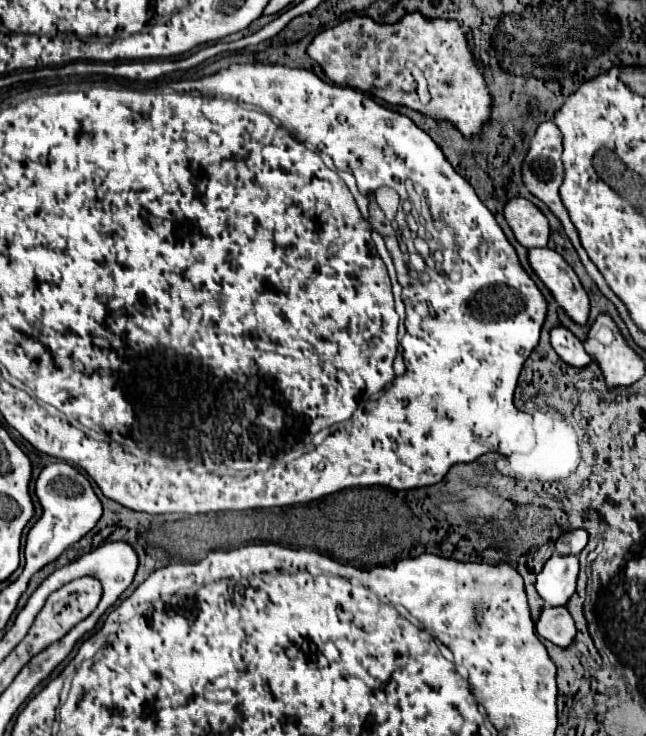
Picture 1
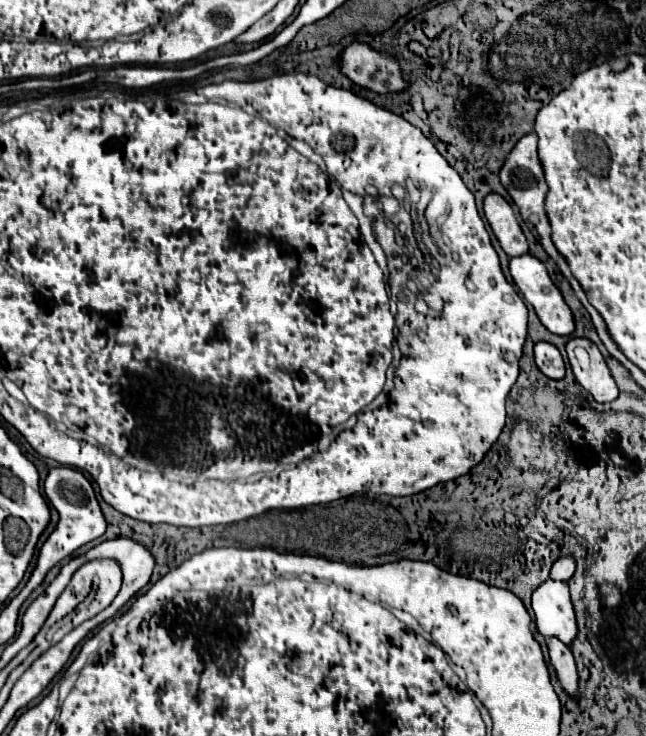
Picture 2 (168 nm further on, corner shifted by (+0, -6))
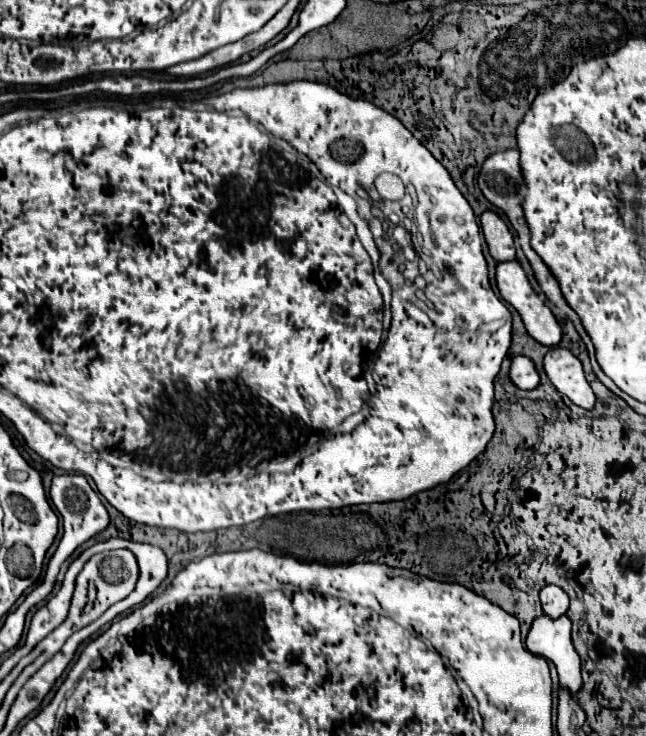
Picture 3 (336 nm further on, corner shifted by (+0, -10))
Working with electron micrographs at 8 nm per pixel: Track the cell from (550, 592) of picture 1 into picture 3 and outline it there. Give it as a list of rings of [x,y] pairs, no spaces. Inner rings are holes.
[[[543,614],[537,618],[527,634],[527,650],[551,660],[557,666],[561,688],[577,696],[583,688],[581,660],[571,642],[571,620],[567,616],[549,620]]]

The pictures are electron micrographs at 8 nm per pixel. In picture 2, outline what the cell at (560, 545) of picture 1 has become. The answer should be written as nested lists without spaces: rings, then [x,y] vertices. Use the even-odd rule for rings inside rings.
[[[571,554],[567,556],[559,556],[551,568],[551,578],[557,580],[569,580],[575,572],[575,558]]]

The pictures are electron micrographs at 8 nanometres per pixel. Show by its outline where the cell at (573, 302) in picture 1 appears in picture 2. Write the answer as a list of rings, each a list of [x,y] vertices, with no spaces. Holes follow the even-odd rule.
[[[525,254],[525,256],[511,258],[509,270],[511,270],[511,276],[513,276],[515,286],[519,288],[519,292],[523,294],[523,298],[533,304],[539,320],[547,326],[547,330],[553,332],[553,334],[559,334],[559,336],[571,336],[573,330],[575,330],[573,312],[571,312],[569,304],[565,302],[561,290],[559,290],[559,288],[555,286],[555,282],[551,280],[545,264],[543,264],[539,258],[535,258],[533,254]]]

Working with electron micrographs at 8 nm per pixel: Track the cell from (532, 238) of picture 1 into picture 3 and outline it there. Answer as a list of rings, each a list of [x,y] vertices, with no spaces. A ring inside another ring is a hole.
[[[487,210],[481,214],[481,228],[483,236],[489,248],[489,254],[495,258],[495,262],[505,262],[505,260],[515,260],[515,244],[513,236],[507,228],[507,224],[495,214],[493,210]]]

